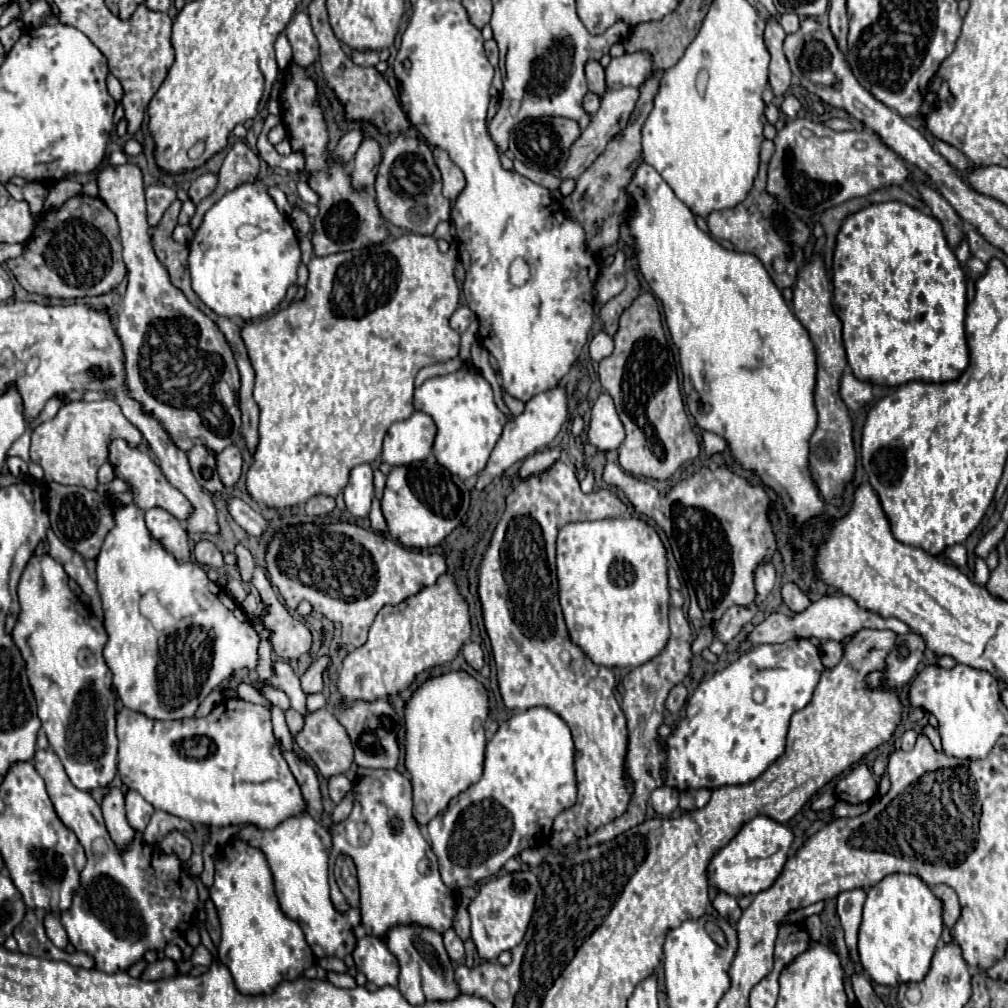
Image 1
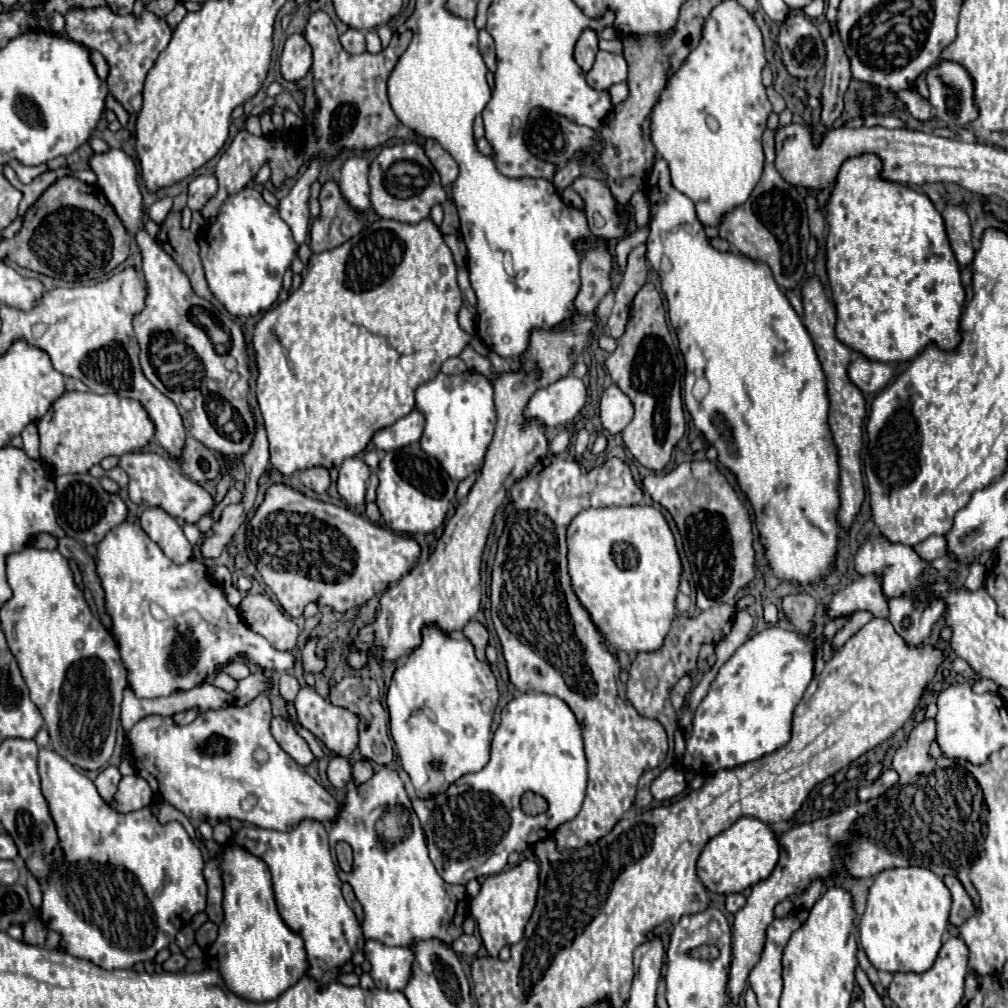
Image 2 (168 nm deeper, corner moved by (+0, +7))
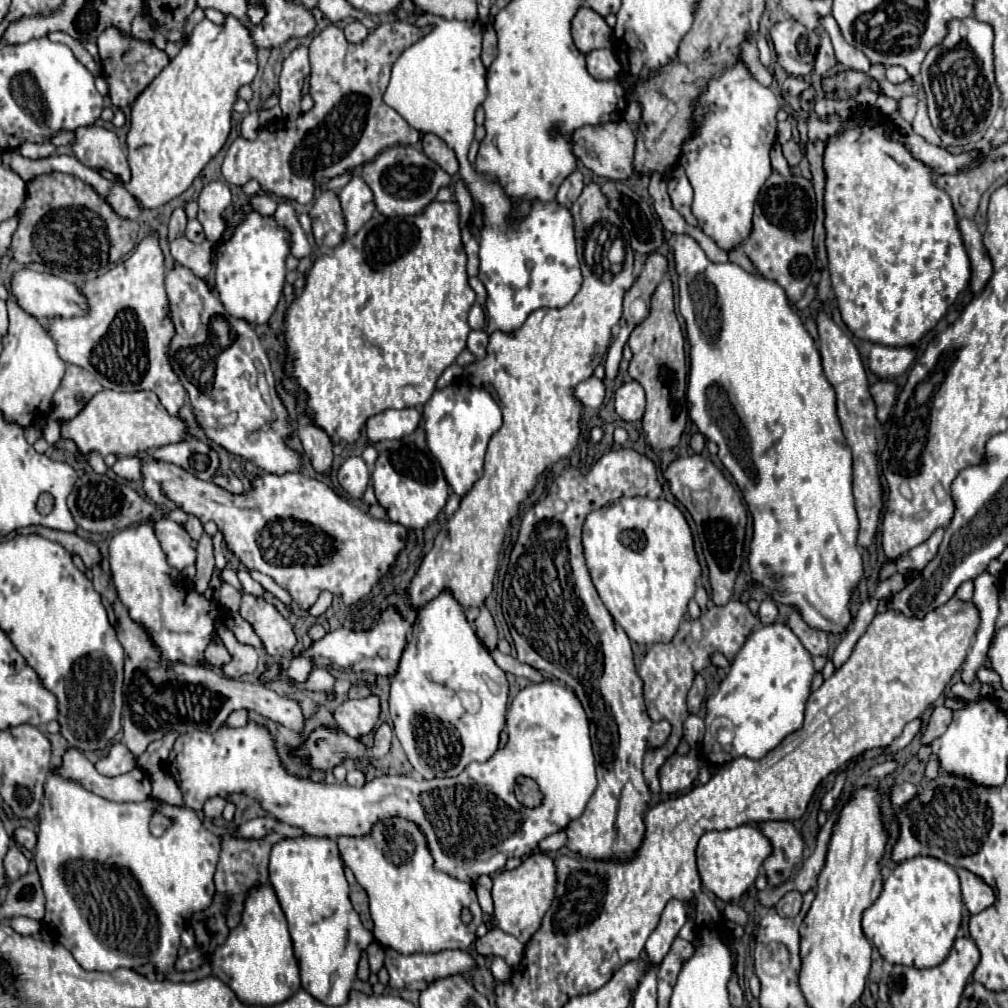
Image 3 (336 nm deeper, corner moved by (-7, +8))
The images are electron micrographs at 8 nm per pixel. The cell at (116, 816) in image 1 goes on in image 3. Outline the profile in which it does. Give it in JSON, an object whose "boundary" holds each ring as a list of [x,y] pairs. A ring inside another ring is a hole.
{"boundary":[[[115,743],[109,753],[97,761],[95,769],[105,775],[105,777],[117,777],[123,773],[129,773],[131,769],[135,769],[135,757],[131,755],[131,751],[123,745],[123,743]]]}

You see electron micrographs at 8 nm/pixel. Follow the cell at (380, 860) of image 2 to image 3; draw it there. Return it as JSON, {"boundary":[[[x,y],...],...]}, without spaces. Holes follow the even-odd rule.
{"boundary":[[[393,817],[389,823],[395,825],[395,829],[381,831],[381,823],[377,823],[369,835],[365,837],[339,837],[339,853],[355,877],[357,883],[367,891],[369,895],[369,911],[371,919],[375,923],[373,935],[383,947],[391,947],[399,953],[439,953],[443,949],[467,949],[475,941],[475,929],[483,921],[483,911],[477,903],[477,895],[473,885],[453,879],[447,873],[441,873],[435,869],[435,861],[429,853],[425,835],[419,831],[419,827],[407,819]],[[469,909],[473,915],[471,923],[461,921],[461,911]]]}

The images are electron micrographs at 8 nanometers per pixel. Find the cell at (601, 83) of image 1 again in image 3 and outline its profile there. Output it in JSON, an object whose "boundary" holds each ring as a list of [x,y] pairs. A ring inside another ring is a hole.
{"boundary":[[[581,7],[573,19],[573,39],[577,49],[587,55],[595,49],[613,45],[613,31],[607,27],[605,19],[591,9]]]}

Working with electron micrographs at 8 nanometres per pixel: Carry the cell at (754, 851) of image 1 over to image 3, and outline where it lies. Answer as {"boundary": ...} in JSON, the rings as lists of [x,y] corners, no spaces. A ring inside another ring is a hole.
{"boundary":[[[739,825],[735,829],[705,833],[697,847],[697,867],[703,887],[715,893],[721,901],[737,901],[755,883],[759,869],[771,851],[771,841],[757,825]]]}

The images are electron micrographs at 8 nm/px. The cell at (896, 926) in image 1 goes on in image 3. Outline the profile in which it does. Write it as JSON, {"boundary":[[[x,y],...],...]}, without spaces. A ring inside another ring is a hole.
{"boundary":[[[913,857],[899,863],[885,879],[875,903],[863,913],[863,933],[885,961],[907,967],[941,965],[961,925],[963,905],[957,873],[933,857]]]}

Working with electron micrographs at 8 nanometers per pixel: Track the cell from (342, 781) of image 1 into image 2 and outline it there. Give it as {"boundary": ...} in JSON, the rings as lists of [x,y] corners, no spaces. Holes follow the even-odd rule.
{"boundary":[[[332,756],[330,764],[328,764],[328,780],[334,788],[342,790],[350,784],[352,780],[352,768],[350,768],[350,762],[346,758],[340,758],[340,756]]]}

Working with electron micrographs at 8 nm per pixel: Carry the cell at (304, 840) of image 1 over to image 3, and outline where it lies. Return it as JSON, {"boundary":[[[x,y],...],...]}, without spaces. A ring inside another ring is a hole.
{"boundary":[[[311,835],[281,839],[271,849],[269,883],[273,885],[289,923],[303,989],[317,1001],[333,1007],[343,1005],[351,989],[371,993],[369,985],[361,983],[355,975],[361,951],[365,951],[375,937],[361,925],[359,915],[349,901],[349,883],[343,875],[337,843],[329,837]]]}

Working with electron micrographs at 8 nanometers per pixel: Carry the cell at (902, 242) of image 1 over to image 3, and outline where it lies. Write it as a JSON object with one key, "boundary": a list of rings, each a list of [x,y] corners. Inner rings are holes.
{"boundary":[[[867,115],[867,119],[861,125],[853,125],[853,121],[847,123],[845,131],[839,135],[829,137],[825,147],[825,173],[827,173],[827,185],[825,185],[825,229],[827,229],[827,255],[829,255],[829,273],[833,291],[837,297],[837,305],[841,311],[841,317],[849,331],[865,341],[879,343],[879,345],[915,345],[927,331],[931,331],[947,313],[947,309],[957,301],[959,293],[969,287],[969,257],[965,253],[961,233],[957,229],[955,211],[951,205],[951,199],[945,191],[937,189],[933,183],[933,173],[927,169],[921,161],[915,161],[903,145],[897,141],[891,141],[887,133],[887,123],[879,119],[877,115]]]}

